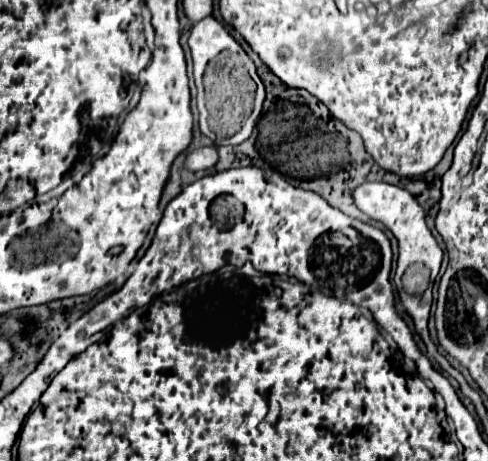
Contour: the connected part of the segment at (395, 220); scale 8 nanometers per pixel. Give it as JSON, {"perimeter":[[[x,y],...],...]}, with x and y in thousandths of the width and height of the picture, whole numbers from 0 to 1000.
{"perimeter":[[[754,393],[754,397],[742,397],[738,406],[725,410],[721,432],[742,462],[750,462],[766,479],[779,479],[816,518],[816,531],[820,531],[816,597],[844,570],[869,570],[885,588],[885,605],[898,597],[910,549],[906,549],[906,536],[885,514],[885,505],[873,488],[873,458],[848,432],[848,423],[840,423],[832,410],[799,401],[799,397],[758,397]]]}

